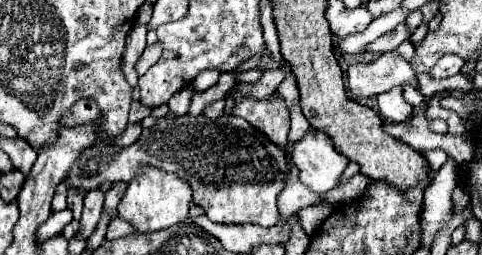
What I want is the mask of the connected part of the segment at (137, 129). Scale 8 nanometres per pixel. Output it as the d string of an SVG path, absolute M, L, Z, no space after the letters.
M129 123L127 125L127 131L123 135L119 135L113 139L116 145L121 145L121 148L127 147L127 145L133 145L141 135L141 125L139 123Z

